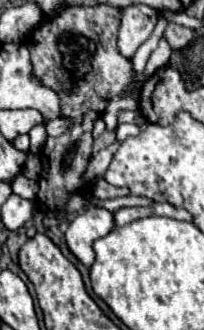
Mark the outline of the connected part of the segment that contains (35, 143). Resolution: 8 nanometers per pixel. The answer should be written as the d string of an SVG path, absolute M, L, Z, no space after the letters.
M37 124L29 130L29 138L31 138L31 152L37 154L41 152L45 140L47 140L47 130L45 130L45 124Z

